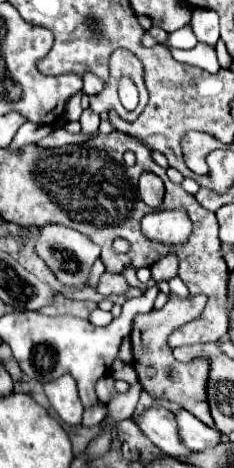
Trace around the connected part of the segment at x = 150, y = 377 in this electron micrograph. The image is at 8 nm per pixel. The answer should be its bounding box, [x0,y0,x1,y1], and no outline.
[130,294,214,426]

